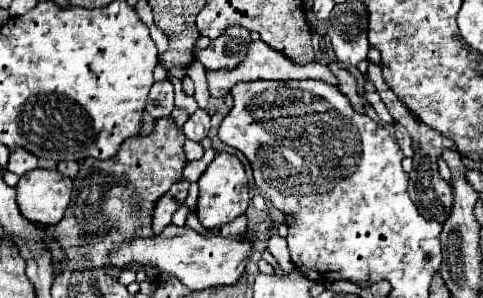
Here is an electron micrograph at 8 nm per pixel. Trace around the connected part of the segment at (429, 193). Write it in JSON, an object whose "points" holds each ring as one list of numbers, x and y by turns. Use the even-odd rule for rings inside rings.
{"points":[[370,64,370,68,368,68,368,78,370,78,372,84,376,86,376,90,378,90,382,102,384,102,386,108,392,112,392,116,394,116,400,124,408,126,408,132,410,132,412,140,420,144,420,150,418,150,418,152,414,154,414,158,412,158,414,168,412,168,412,172,410,172,410,184,408,184,408,188,410,188,410,198,414,200,414,204,418,206,418,210,422,212,422,216,426,216,426,218,430,218,430,220,436,220,436,222,444,224,444,222,448,220,448,216,450,216,450,210,452,210,452,204,454,204,454,194,452,194,452,186,450,186,448,182,444,182,442,176,438,174,436,158,442,154,442,150,454,148,454,142,448,140,446,136,442,136,438,130,434,130,434,128,422,124,422,122,418,122,418,120,406,110,406,106,404,106,400,100,396,100,398,96,394,96,394,92,384,84,380,66]]}

